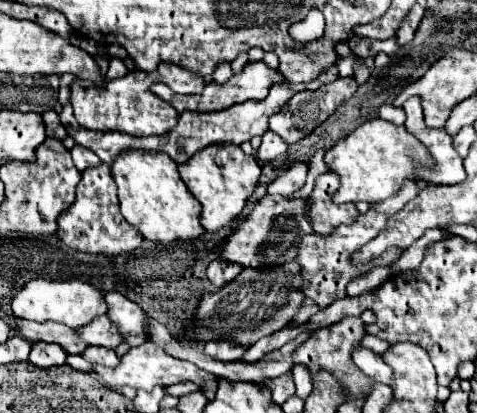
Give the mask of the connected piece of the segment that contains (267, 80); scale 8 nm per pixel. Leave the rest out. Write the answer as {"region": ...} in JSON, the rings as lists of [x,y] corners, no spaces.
{"region":[[[259,61],[259,63],[249,63],[249,65],[243,69],[241,75],[233,75],[231,81],[225,83],[225,85],[217,85],[217,83],[209,83],[209,85],[205,85],[203,93],[199,93],[199,95],[177,95],[177,93],[173,93],[173,91],[171,91],[167,85],[163,85],[163,83],[153,85],[151,89],[153,89],[153,93],[155,93],[157,97],[161,97],[163,101],[171,103],[179,113],[183,113],[183,111],[211,113],[211,111],[227,109],[227,107],[231,107],[231,105],[235,105],[235,103],[249,101],[249,99],[253,99],[253,101],[261,101],[261,99],[267,97],[269,87],[273,87],[275,83],[279,83],[279,81],[283,81],[283,79],[285,79],[285,77],[283,77],[277,69],[271,69],[271,67],[267,67],[263,61]]]}

